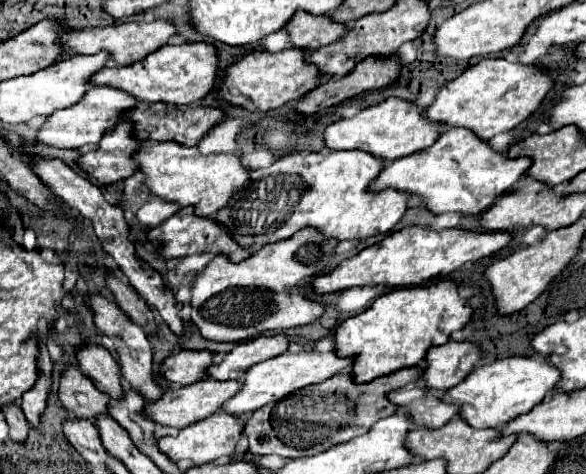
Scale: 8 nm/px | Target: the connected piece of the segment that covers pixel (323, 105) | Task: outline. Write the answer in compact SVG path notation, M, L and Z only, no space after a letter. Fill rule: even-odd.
M391 57L391 59L363 59L363 63L359 63L349 75L341 77L341 79L329 79L329 81L323 81L319 87L315 87L313 91L309 91L303 99L297 101L295 105L295 111L301 113L301 115L315 115L323 109L329 109L329 107L335 107L347 99L353 99L357 95L361 95L363 91L371 91L371 89L381 89L381 87L387 87L391 85L393 81L397 81L397 75L399 75L399 61L397 57Z

